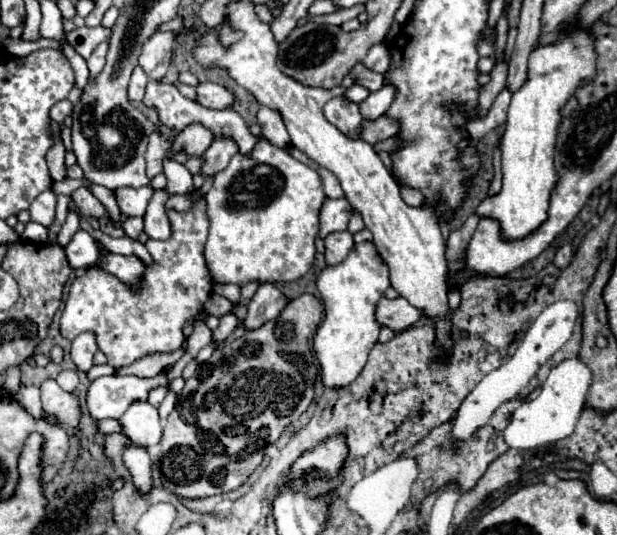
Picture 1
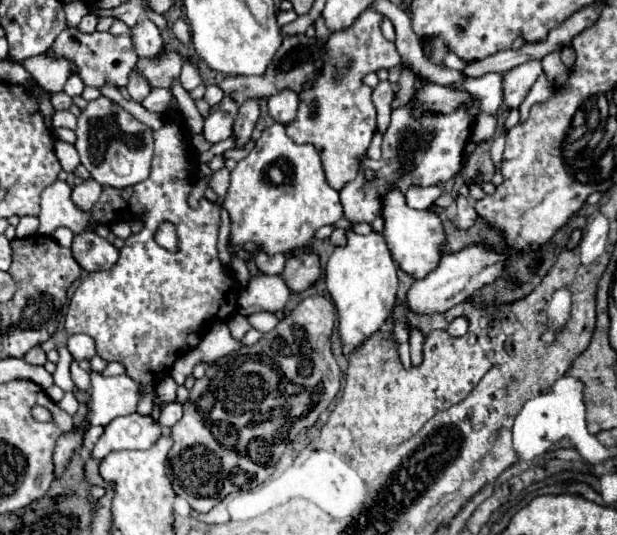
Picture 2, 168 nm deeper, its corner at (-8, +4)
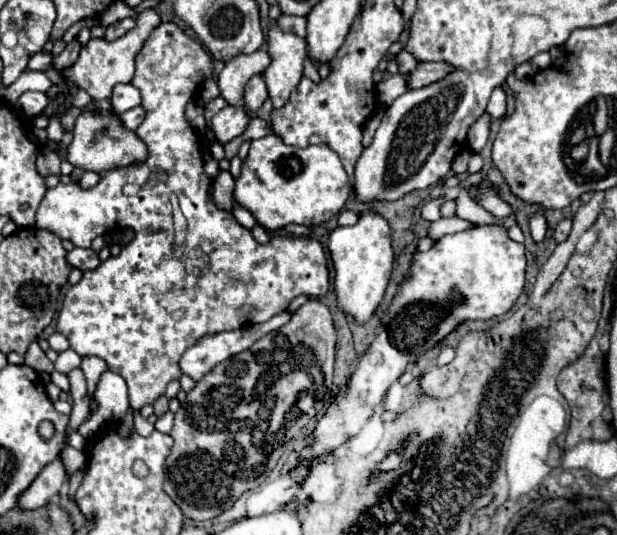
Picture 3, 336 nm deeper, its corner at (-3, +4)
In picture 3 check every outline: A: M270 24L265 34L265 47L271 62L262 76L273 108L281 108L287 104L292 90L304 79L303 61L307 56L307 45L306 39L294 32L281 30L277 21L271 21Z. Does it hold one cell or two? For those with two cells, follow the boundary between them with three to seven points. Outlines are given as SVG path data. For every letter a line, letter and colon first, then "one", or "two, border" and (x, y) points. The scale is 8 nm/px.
A: one

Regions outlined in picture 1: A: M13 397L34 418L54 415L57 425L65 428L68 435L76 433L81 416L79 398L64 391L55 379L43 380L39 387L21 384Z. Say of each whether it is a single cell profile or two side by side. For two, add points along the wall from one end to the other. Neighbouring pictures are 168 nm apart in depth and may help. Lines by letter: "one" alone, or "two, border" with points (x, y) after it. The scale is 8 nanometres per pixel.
A: two, border (39, 387), (41, 408), (45, 414)

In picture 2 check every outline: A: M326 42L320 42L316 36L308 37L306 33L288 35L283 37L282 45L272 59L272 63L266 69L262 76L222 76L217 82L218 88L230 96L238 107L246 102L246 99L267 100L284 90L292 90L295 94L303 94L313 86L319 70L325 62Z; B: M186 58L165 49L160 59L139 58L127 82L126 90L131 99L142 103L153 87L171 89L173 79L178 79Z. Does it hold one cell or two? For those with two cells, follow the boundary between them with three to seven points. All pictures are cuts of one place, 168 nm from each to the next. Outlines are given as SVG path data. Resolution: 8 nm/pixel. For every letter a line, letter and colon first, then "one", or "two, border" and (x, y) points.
A: one
B: two, border (136, 66), (137, 70), (152, 87)

